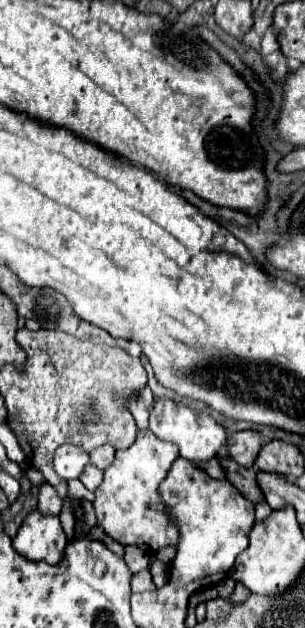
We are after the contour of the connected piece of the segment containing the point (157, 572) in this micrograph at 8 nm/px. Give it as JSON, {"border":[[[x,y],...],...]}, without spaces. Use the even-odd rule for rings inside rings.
{"border":[[[158,559],[150,565],[150,573],[152,573],[154,583],[156,583],[158,587],[162,587],[162,585],[168,581],[168,567],[166,567],[162,561],[158,561]]]}

